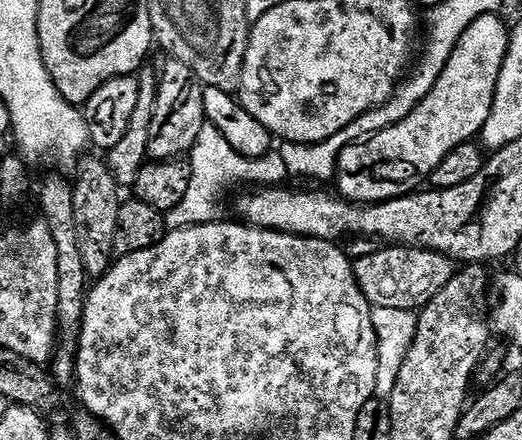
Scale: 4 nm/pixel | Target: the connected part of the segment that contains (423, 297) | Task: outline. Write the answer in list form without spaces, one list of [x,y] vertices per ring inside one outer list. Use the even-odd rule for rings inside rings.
[[[381,246],[375,254],[354,261],[355,277],[361,294],[365,294],[367,303],[372,309],[385,307],[392,310],[403,310],[418,313],[454,278],[457,271],[456,261],[439,252],[430,252],[428,248],[408,248],[406,246]]]

